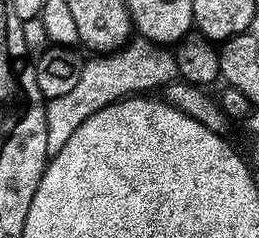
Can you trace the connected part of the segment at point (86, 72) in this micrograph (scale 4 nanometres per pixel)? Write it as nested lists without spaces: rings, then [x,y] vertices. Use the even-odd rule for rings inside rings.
[[[130,42],[121,50],[95,55],[82,66],[80,79],[69,94],[46,100],[46,129],[48,130],[48,153],[59,152],[68,138],[96,110],[114,104],[131,94],[144,94],[175,83],[179,79],[173,51],[149,42]]]

